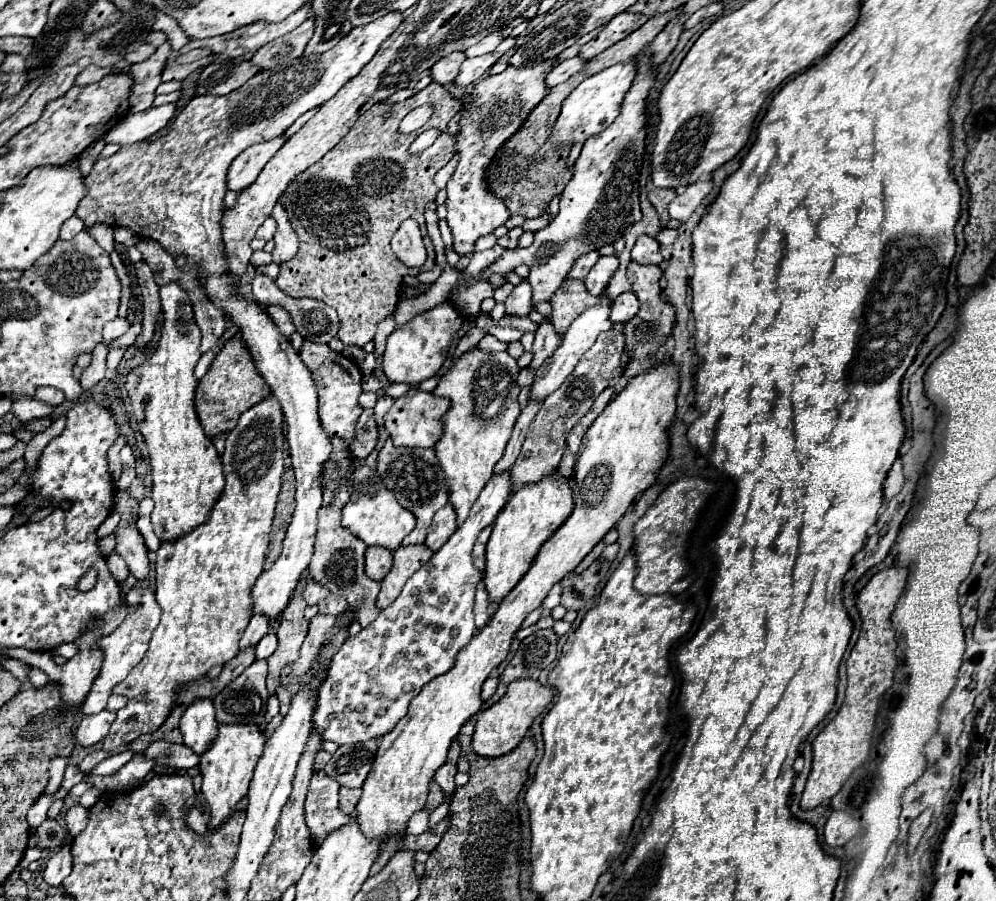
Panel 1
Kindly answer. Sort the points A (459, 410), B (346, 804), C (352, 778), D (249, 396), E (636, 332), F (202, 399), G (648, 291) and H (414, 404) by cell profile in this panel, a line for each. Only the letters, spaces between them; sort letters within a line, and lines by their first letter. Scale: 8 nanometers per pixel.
A
B
C
D F
E G
H

